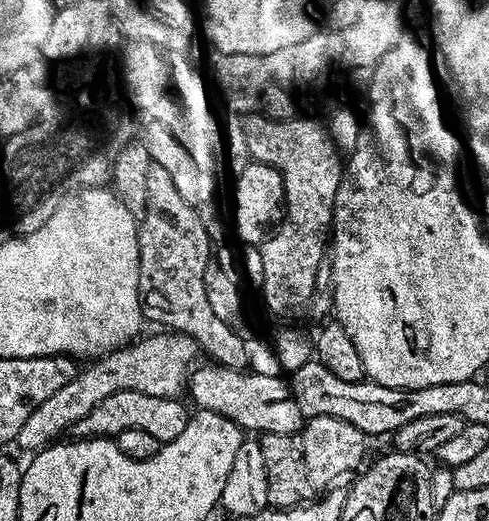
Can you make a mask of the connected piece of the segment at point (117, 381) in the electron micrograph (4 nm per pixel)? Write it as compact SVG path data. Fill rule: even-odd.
M173 330L163 333L163 336L150 336L147 340L135 339L87 363L90 365L83 367L72 378L72 382L68 382L68 386L60 386L56 394L52 394L43 404L30 411L30 417L18 432L16 444L22 448L34 448L33 450L47 447L59 437L56 435L64 428L71 429L75 421L82 420L96 405L104 402L104 398L120 390L136 390L153 396L181 397L195 367L194 359L200 356L200 349L191 336Z

